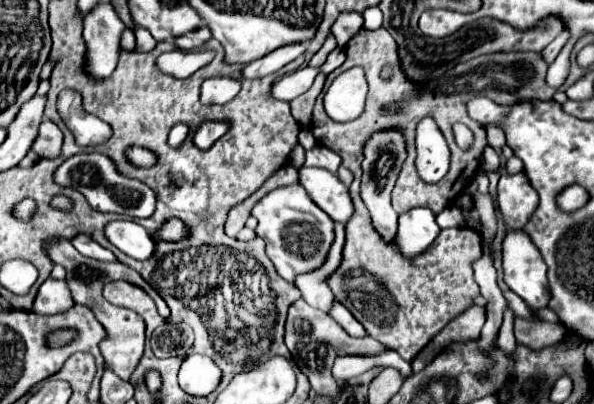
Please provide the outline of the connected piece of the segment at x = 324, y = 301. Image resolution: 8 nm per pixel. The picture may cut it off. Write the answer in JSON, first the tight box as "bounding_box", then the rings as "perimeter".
{"bounding_box":[296,222,345,313],"perimeter":[[[336,222],[334,225],[335,239],[328,251],[326,261],[318,267],[318,271],[310,271],[310,273],[302,273],[296,277],[296,287],[302,291],[302,299],[310,306],[330,313],[332,305],[334,305],[334,295],[330,293],[328,285],[326,285],[326,277],[328,273],[334,271],[334,267],[340,265],[342,259],[342,247],[345,244],[345,225]]]}

